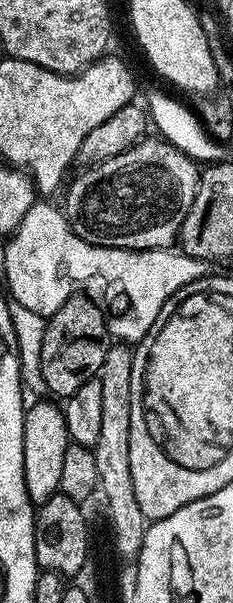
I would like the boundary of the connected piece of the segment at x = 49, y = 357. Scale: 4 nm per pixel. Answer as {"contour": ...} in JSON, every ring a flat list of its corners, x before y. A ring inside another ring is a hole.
{"contour":[[76,293,47,320,48,328,40,343,40,375,45,385,59,397,72,395,78,385,86,385,86,381,99,376,110,346,108,320,101,308,100,311,90,300]]}

